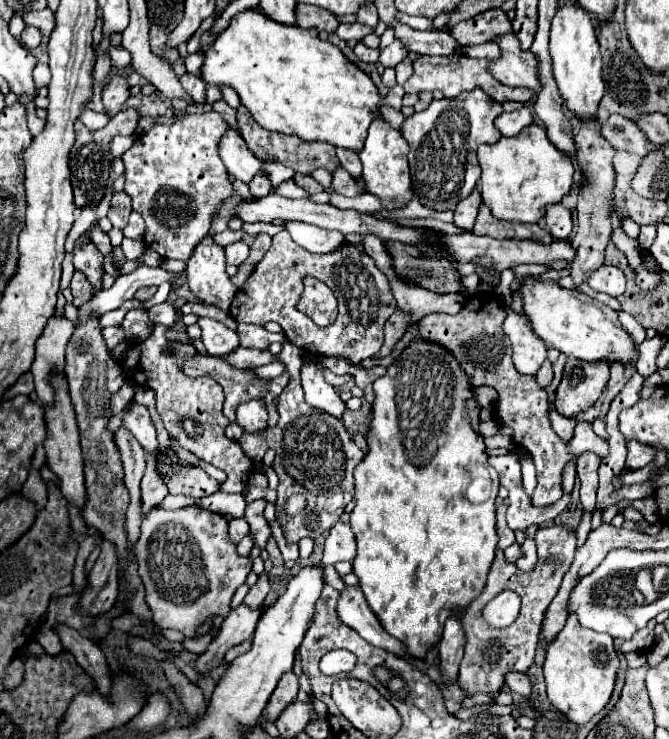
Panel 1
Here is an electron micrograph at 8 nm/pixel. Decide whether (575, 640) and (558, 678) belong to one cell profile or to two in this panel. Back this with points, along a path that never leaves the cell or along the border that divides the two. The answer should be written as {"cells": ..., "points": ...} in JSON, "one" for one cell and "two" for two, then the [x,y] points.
{"cells":"one","points":[[573,664]]}

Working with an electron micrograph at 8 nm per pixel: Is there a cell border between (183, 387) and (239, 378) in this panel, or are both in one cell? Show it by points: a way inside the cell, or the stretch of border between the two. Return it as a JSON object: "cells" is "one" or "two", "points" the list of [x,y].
{"cells":"two","points":[[198,353],[192,359],[187,359],[181,365],[181,369],[187,377],[207,376],[213,378],[222,386],[225,394],[223,413],[230,420]]}

